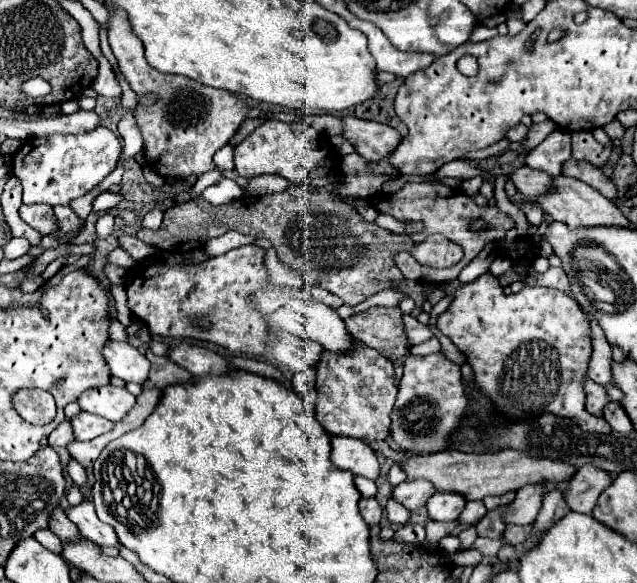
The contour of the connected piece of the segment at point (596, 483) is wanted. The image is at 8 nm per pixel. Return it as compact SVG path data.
M584 465L572 477L570 485L564 489L564 499L570 505L570 511L592 513L600 493L612 483L612 477L592 465Z

